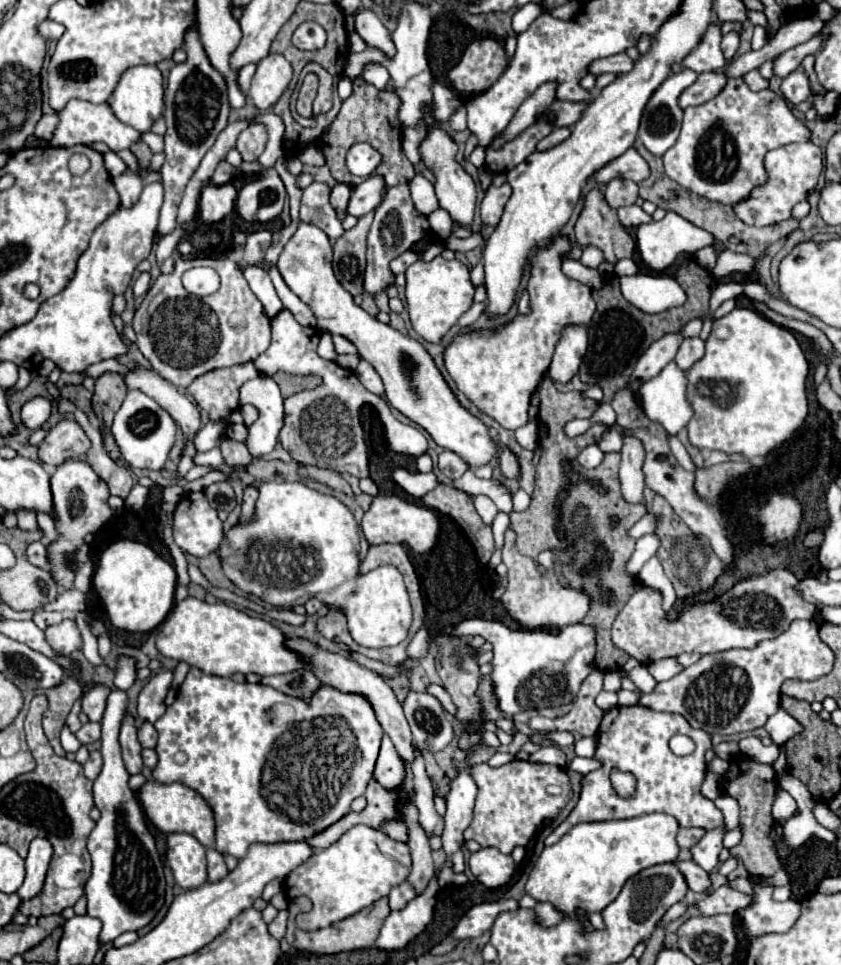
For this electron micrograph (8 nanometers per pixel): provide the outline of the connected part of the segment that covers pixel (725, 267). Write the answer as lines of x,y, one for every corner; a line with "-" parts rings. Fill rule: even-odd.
723,249
719,253
719,259
717,259
717,265
713,269
713,277
715,279
721,279
729,273
735,273
735,271
741,271
741,273
747,273
747,271
753,271
755,269
755,263
757,259
753,259
751,255
745,255
745,253
733,253
729,249

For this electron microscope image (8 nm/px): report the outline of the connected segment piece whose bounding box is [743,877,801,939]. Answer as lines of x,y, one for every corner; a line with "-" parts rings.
763,879
755,887
757,903
743,911
743,927
747,939
757,939
769,933
785,933
789,931
801,915
801,901
789,899
785,903
773,901
773,883
771,879

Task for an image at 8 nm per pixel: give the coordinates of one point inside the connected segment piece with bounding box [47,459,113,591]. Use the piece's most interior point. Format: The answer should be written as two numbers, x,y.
80,498

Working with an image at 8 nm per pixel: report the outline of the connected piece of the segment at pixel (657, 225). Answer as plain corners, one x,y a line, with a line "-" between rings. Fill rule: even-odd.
669,211
661,221
643,223
637,227
637,251
643,259
643,263
651,271
665,271
667,267
673,265
673,261
679,253
695,253
695,251
711,245
713,241
715,241
715,237
709,231
695,227
693,223
685,221
683,217
679,217
673,211

